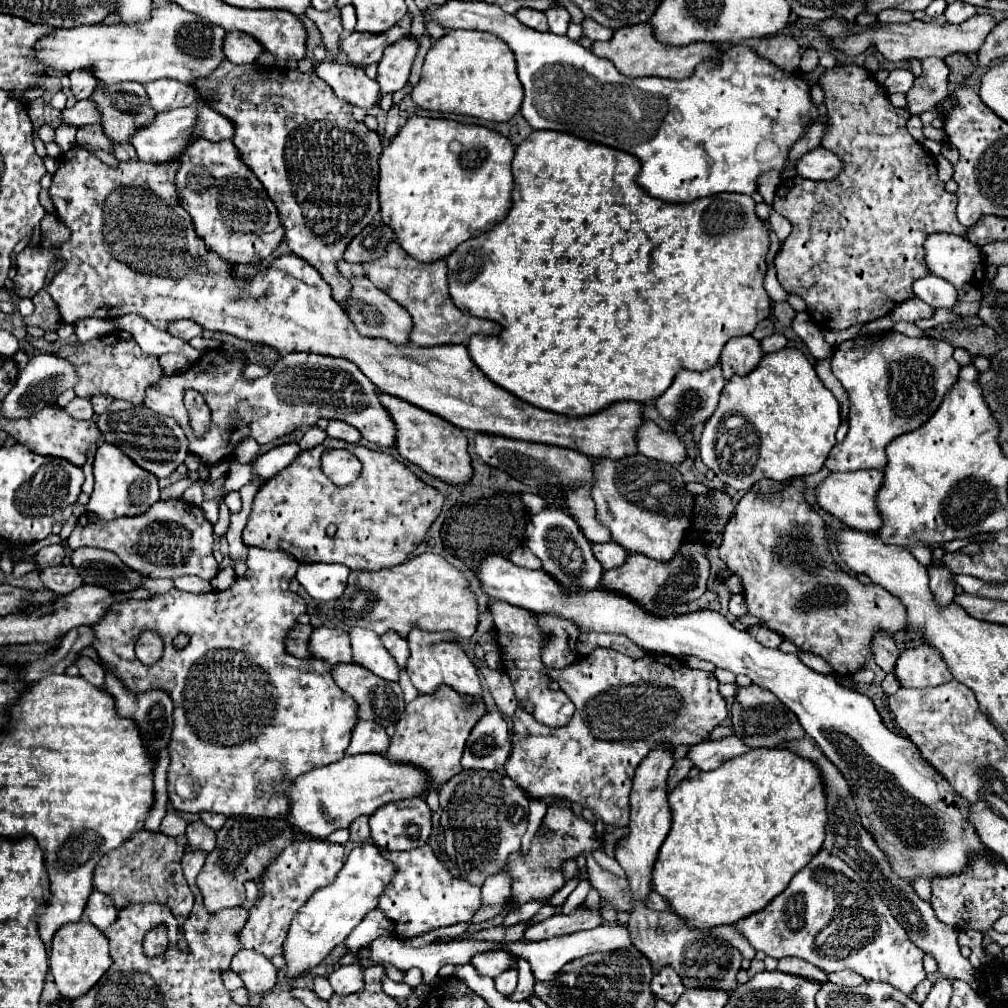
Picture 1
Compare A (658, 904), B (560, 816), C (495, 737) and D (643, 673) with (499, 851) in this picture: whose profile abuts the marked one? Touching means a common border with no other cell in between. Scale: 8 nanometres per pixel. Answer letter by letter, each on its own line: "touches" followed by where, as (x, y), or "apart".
A: apart
B: touches (508, 857)
C: touches (483, 769)
D: touches (516, 784)

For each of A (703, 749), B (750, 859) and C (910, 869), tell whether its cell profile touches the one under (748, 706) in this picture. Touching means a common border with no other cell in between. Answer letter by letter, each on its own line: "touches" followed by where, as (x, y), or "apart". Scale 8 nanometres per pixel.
A: touches (742, 740)
B: touches (764, 746)
C: touches (782, 704)

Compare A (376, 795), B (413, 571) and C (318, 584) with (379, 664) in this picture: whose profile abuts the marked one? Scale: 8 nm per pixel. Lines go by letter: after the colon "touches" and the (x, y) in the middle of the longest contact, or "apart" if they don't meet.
A: apart
B: touches (366, 628)
C: apart

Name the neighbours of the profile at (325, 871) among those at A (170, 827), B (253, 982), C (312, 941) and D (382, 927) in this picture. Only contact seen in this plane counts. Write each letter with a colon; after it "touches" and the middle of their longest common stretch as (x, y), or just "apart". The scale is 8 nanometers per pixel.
A: apart
B: touches (257, 952)
C: touches (308, 900)
D: apart

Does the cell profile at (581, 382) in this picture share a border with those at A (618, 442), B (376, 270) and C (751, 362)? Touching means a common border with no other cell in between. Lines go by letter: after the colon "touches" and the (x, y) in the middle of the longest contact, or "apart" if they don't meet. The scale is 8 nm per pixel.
A: touches (533, 404)
B: touches (448, 290)
C: touches (728, 341)

